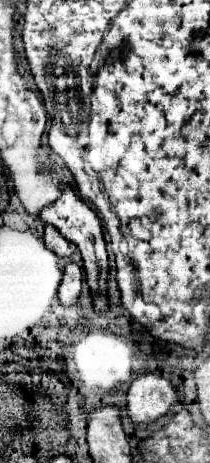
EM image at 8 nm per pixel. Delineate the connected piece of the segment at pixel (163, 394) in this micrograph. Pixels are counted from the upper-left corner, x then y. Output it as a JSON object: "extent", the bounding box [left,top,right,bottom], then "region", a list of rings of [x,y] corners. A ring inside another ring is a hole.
{"extent":[127,372,177,426],"region":[[[145,372],[127,392],[127,414],[135,426],[153,424],[177,400],[175,388],[159,372]]]}

